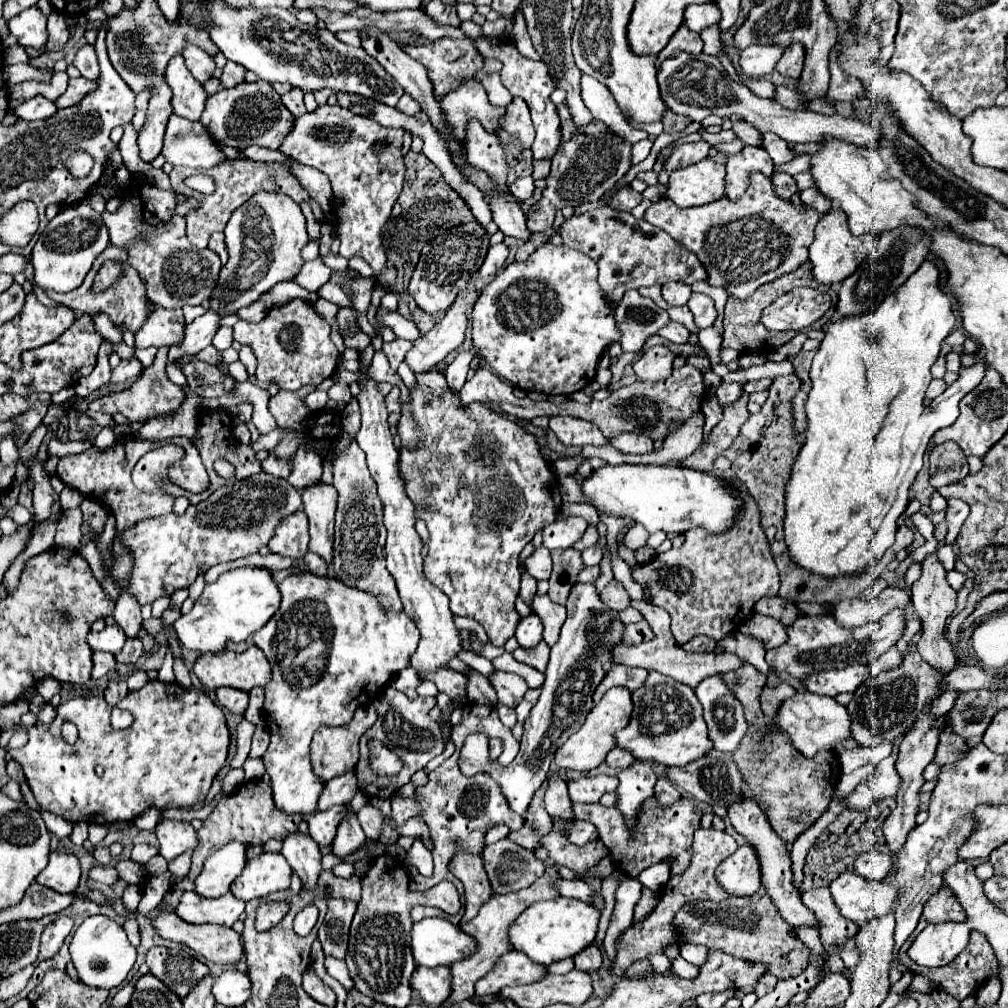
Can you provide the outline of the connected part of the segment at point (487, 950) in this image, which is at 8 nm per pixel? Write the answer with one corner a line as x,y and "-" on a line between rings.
546,869
546,875
542,879
538,879
538,883
534,883
532,887
528,889
522,889
522,891
516,891
516,893
506,893
506,895
492,895
478,911
478,915
474,919
470,919
470,923
460,923
460,929
466,931
470,937
474,937
474,941
478,943
474,955
470,955
470,959
462,959
458,963
452,963
450,965
450,973
452,973
452,993
450,993
450,999
446,999
448,1005
454,1005
454,1003
460,1003
464,999
470,999
474,997
474,983
484,977
496,963
496,959
510,951
512,945
508,941
508,929
510,925
514,923
514,919
534,901
542,901
542,899
556,899
558,897
558,891
552,887
552,881
560,879
556,875
554,869

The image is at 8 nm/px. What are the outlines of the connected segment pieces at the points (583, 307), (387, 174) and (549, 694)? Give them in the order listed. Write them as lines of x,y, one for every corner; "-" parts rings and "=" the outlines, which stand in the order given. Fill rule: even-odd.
544,245
522,263
510,263
480,293
472,309
472,339
476,353
490,369
514,387
524,391
540,391
546,395
572,395
594,381
600,355
612,341
620,339
614,321
614,305
602,295
598,285
596,263
566,247
=
338,105
318,107
314,113
306,113
294,121
294,129
284,139
280,151
302,165
310,165
322,171
334,191
334,215
336,215
336,237
340,239
340,255
350,259
352,255
362,257
380,275
386,263
382,249
380,229
390,217
392,205
396,203
406,165
402,159
402,129
382,127
372,119
344,111
=
594,582
574,583
568,601
568,619
562,625
560,639
552,647
550,663
546,669
546,681
542,685
542,695
538,703
532,707
528,719
524,721
524,735
520,741
520,753
509,765
503,766
498,761
490,759
490,745
488,737
482,733
468,735
460,749
458,767
464,775
488,773
502,787
512,811
525,816
534,791
546,779
550,769
552,755
556,749
584,723
588,711
592,709
592,693
598,683
604,679
604,667
610,665
610,647
622,641
624,623
620,623
618,613
608,609
600,599
-
534,767
534,769
532,769

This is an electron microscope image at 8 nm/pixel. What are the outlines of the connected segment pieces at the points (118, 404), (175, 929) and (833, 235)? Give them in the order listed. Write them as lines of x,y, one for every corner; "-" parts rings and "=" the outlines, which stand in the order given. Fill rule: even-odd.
166,347
158,349
154,363
142,371
142,375
138,377
138,381
134,381
134,383
132,383
128,389
124,389
124,391
118,391
118,393
110,393
110,395
92,399
92,401
88,403
88,409
90,409
90,411
110,413
110,415
122,413
122,415
126,415
126,417
132,419
130,427
132,427
134,431
140,429
140,425
136,425
140,417
154,417
154,415
160,415
160,413
178,411
178,407
180,407
180,403
182,403
182,399
184,399
184,391
182,391
182,387
178,387
178,385
174,385
174,383
170,383
170,381
166,379
166,373
164,373
166,353
168,353
=
172,911
160,913
152,927
162,939
182,943
212,963
236,963
242,957
240,935
222,925
192,925
=
830,211
816,225
816,239
810,245
808,257
812,263
814,279
820,285
834,285
834,283
842,283
846,277
850,277
856,271
856,267
866,257
866,251
864,251
862,239
850,235
846,215
842,211

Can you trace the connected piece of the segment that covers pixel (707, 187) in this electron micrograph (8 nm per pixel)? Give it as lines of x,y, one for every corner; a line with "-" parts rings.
710,157
694,165
678,167
670,173
666,197
678,207
706,205
724,195
726,167

